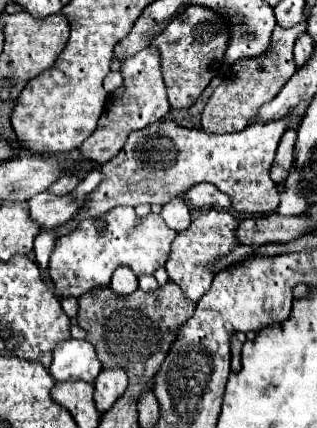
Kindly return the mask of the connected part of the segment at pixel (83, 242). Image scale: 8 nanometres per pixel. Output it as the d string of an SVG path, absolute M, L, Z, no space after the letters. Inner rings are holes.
M114 207L106 215L84 219L78 223L78 227L74 231L56 239L56 247L54 247L54 251L50 255L50 263L48 263L48 273L54 283L54 291L58 297L80 297L86 291L108 287L112 273L116 271L116 267L122 267L122 265L130 267L136 273L136 277L152 275L156 269L164 267L164 263L170 255L170 243L172 243L174 235L176 235L176 231L166 227L166 223L160 215L148 213L146 217L138 217L134 207ZM98 221L106 223L106 229L98 229L98 225L96 225Z

